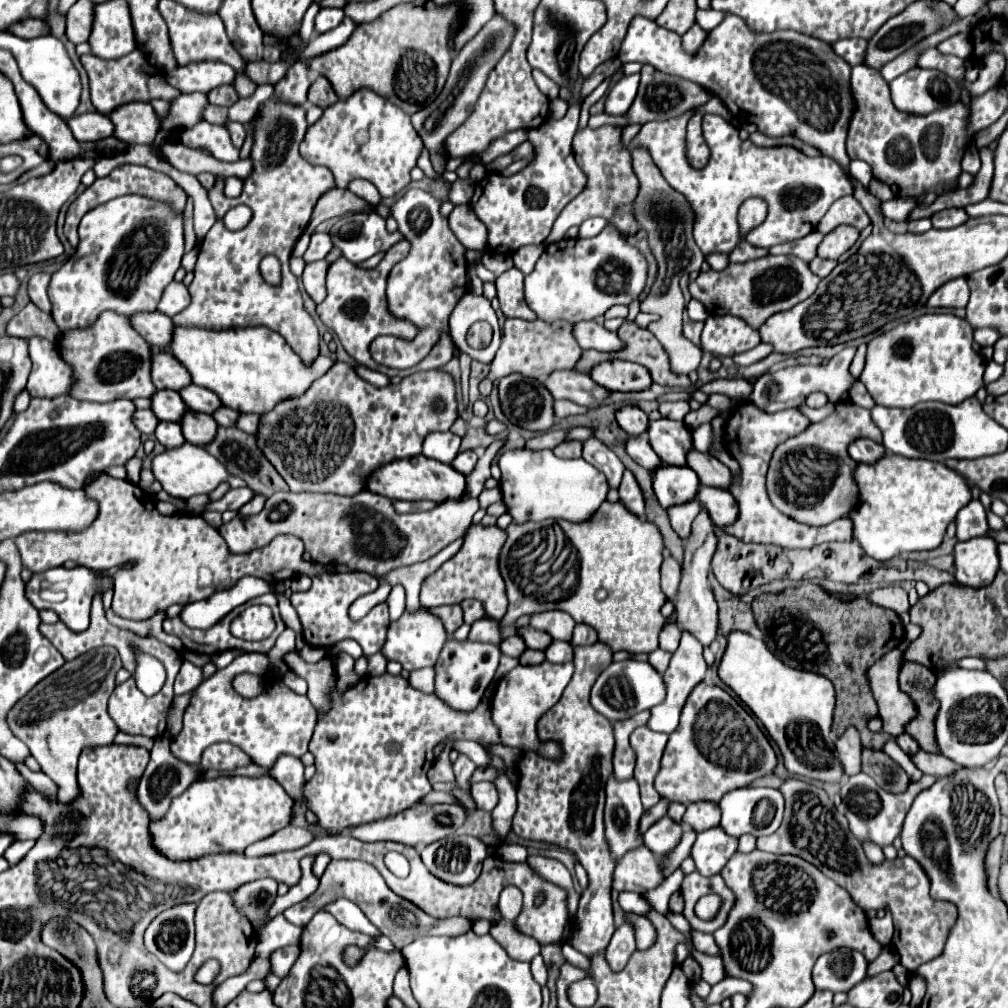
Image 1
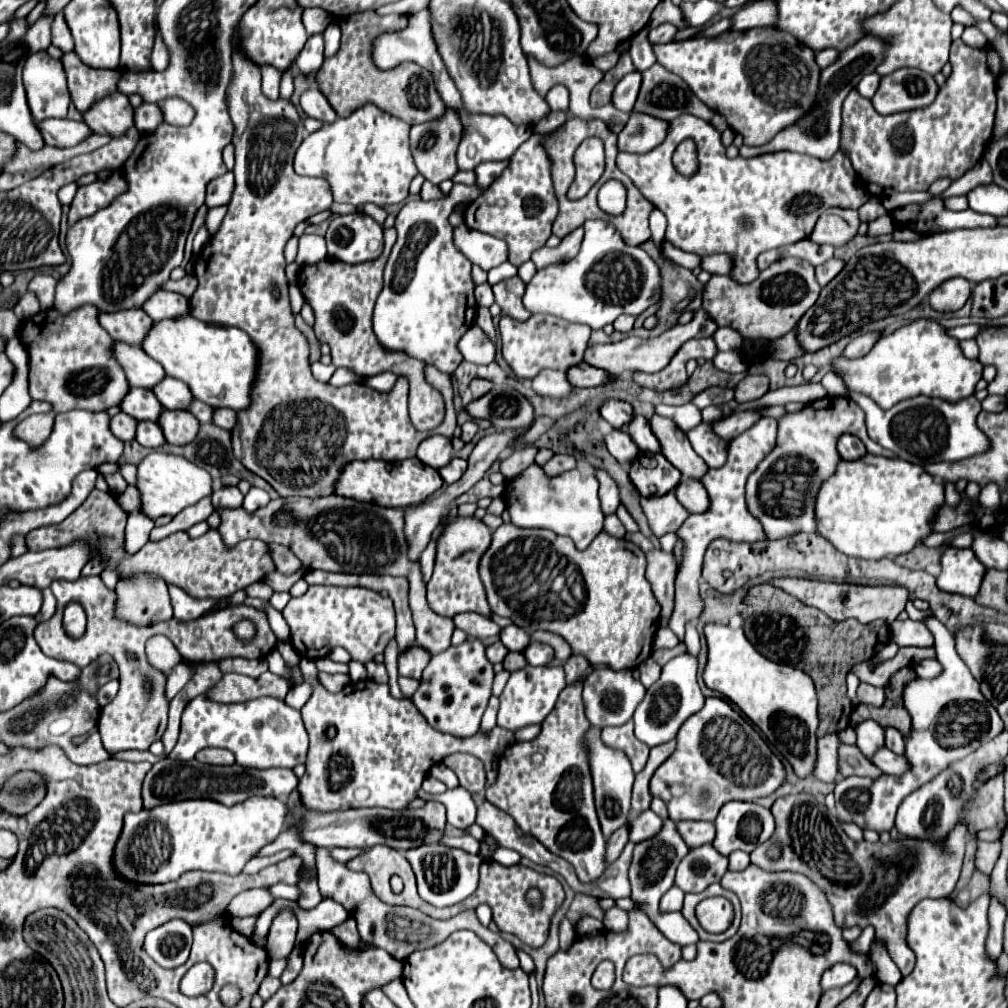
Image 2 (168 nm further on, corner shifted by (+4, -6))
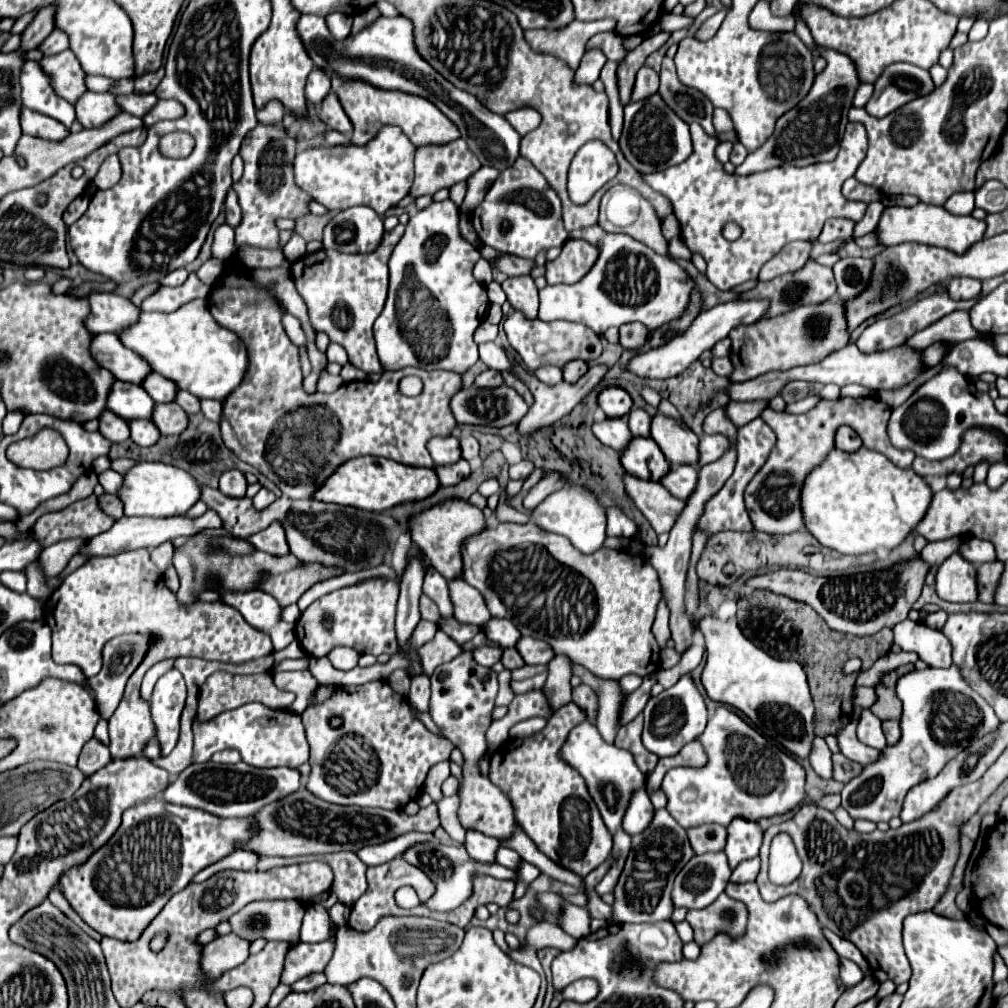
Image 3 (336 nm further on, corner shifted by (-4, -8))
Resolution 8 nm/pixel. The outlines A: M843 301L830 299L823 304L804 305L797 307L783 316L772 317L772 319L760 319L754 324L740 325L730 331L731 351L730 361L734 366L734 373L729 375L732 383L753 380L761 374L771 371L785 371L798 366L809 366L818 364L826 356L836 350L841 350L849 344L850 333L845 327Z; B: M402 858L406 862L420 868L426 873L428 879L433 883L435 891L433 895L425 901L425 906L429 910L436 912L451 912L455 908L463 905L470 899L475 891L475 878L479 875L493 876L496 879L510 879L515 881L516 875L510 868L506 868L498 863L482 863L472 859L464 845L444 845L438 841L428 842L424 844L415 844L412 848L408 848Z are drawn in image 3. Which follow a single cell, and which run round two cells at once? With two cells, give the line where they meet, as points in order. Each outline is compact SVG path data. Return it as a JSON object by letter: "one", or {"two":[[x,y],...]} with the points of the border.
{"A":"one","B":"one"}

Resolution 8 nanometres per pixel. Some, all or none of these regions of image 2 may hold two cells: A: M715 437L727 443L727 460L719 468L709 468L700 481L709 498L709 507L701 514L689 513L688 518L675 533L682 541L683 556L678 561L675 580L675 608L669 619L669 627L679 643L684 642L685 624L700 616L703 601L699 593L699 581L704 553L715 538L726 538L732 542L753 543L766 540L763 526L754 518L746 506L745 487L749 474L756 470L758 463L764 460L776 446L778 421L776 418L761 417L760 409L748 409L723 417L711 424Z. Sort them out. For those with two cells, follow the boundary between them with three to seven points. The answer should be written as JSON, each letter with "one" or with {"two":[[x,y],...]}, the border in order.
{"A":{"two":[[761,417],[744,430],[727,443]]}}

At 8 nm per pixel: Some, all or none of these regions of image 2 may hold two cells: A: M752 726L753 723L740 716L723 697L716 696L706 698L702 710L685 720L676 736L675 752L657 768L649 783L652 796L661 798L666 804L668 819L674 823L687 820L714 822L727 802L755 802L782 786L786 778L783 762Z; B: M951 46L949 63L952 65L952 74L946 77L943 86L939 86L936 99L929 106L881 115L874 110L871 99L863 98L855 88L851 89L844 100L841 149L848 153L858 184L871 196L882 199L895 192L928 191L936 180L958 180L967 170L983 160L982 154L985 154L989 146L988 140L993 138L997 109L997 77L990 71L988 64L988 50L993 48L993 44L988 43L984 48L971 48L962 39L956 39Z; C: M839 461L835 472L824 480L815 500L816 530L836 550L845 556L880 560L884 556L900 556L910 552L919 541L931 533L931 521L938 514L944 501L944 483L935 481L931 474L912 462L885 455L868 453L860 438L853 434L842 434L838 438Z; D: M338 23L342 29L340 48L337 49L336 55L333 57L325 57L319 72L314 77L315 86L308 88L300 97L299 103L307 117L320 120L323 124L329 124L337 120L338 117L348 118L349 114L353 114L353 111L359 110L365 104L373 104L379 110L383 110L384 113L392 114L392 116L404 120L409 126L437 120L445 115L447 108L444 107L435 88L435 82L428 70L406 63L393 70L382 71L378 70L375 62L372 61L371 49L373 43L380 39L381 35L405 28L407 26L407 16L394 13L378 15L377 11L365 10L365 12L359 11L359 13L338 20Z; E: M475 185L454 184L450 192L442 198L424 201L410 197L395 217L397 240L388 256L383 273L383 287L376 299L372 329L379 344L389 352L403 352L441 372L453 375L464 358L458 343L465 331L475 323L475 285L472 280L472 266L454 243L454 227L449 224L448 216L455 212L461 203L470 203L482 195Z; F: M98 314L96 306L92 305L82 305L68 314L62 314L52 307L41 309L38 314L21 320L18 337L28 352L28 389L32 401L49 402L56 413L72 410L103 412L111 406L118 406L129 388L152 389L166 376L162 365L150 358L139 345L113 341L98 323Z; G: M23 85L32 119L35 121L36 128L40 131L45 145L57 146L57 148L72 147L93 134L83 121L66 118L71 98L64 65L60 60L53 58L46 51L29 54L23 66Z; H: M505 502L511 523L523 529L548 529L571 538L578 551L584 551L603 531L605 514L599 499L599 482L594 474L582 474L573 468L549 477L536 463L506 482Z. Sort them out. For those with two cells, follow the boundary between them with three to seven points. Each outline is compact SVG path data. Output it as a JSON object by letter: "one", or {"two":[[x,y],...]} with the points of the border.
{"A":"one","B":"one","C":{"two":[[867,451],[856,459],[840,458]]},"D":{"two":[[316,85],[327,99],[331,108],[339,116]]},"E":"one","F":{"two":[[113,341],[110,345],[112,356],[122,367],[130,387]]},"G":{"two":[[65,118],[48,117],[35,122]]},"H":"one"}

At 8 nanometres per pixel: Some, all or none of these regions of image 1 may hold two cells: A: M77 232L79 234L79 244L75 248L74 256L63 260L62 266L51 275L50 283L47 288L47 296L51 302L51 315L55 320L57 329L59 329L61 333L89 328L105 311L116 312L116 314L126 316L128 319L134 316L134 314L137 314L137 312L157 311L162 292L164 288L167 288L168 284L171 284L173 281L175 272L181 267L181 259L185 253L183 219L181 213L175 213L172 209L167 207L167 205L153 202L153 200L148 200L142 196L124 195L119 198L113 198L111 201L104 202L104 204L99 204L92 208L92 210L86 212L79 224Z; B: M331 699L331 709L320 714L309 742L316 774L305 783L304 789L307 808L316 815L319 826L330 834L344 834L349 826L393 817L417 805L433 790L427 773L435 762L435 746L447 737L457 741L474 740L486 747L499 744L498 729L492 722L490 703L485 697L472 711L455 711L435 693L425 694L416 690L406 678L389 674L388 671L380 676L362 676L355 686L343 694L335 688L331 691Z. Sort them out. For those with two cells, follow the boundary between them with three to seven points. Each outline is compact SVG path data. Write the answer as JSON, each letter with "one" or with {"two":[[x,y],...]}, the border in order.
{"A":"one","B":"one"}

